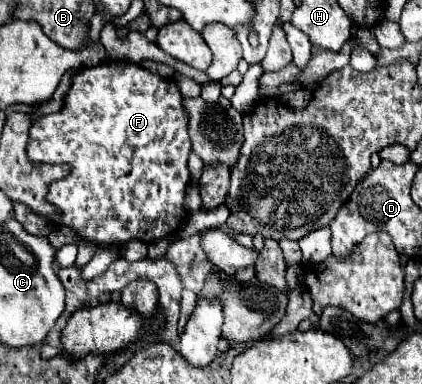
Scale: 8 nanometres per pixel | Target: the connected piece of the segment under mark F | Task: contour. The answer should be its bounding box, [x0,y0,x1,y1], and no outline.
[26,61,192,247]

